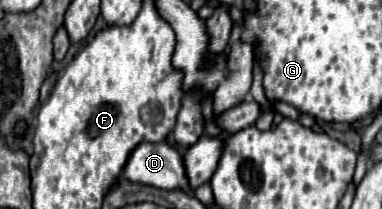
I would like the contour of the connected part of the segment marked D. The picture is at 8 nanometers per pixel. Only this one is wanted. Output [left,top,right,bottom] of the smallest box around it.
[122,141,190,191]

